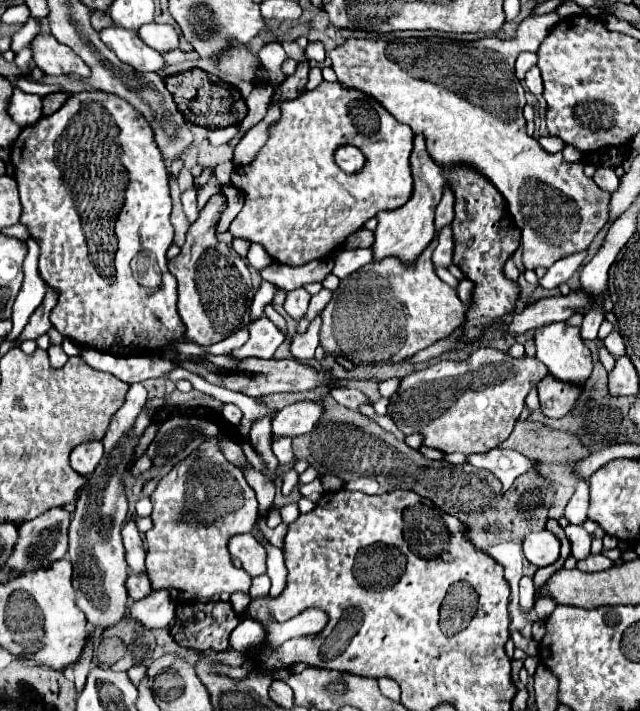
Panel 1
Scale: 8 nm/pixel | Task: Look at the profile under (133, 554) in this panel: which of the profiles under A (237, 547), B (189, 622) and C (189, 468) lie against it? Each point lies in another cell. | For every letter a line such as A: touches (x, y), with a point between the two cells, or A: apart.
A: apart
B: apart
C: touches (144, 560)

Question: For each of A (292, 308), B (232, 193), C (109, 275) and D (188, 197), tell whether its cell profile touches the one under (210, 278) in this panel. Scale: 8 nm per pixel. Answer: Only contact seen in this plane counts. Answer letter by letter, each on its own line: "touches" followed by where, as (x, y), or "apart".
A: apart
B: touches (224, 210)
C: touches (177, 297)
D: touches (197, 217)

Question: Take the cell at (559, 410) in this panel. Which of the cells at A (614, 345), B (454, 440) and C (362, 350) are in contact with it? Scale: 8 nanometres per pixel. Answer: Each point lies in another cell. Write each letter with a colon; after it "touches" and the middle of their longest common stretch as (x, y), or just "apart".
A: apart
B: touches (541, 378)
C: apart

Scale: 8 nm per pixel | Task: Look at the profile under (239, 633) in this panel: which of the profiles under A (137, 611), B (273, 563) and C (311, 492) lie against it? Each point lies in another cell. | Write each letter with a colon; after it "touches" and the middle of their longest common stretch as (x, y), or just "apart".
A: apart
B: apart
C: apart

